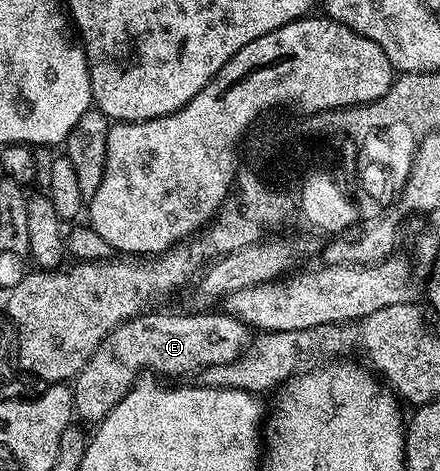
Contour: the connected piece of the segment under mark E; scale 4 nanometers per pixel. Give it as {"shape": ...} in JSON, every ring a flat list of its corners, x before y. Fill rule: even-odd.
{"shape":[[149,310,125,324,119,324,113,332,106,334,106,338,102,338,98,350,94,350,84,369,74,378,74,412,79,419,81,416,91,422,103,420,104,415,141,379,140,372,157,372,160,376,184,376,187,372,196,374,210,366,234,362,234,358,241,356,254,339,248,325,222,310,192,312,189,316,156,311,160,310]]}

